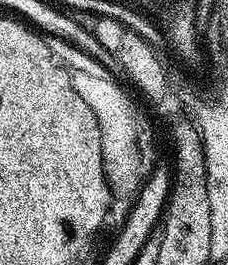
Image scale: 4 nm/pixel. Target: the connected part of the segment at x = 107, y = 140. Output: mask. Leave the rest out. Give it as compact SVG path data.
M35 34L34 40L40 49L46 50L56 73L63 75L65 83L70 83L72 97L82 99L82 107L86 107L90 119L94 119L94 131L98 131L98 171L102 177L100 189L104 189L104 209L102 219L96 221L96 229L99 233L113 232L125 222L137 191L155 162L150 127L118 84L108 77L101 79L104 73L99 62L67 41L59 42L59 53L46 35Z

